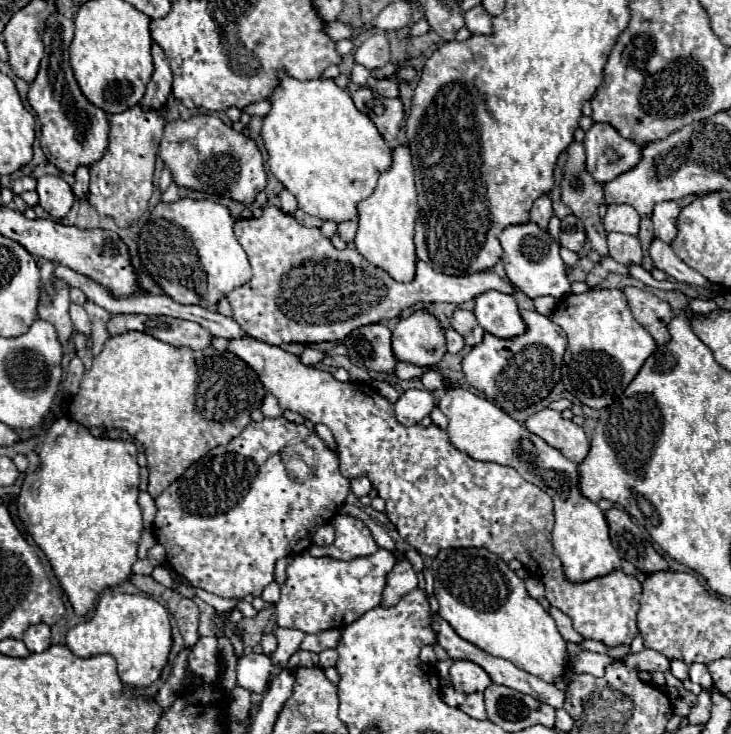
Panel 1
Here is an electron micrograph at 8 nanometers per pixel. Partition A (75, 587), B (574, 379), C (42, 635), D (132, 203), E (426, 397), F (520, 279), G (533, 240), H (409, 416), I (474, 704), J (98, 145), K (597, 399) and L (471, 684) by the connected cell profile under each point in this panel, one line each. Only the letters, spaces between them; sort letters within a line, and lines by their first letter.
A
B K
C
D
E H
F G
I
J
L

